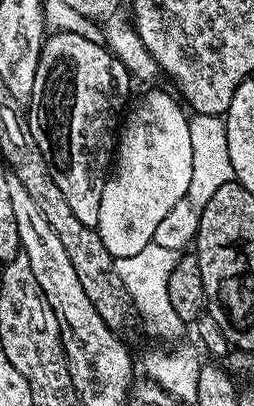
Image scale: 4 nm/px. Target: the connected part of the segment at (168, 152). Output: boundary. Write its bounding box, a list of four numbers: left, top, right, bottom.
[94,89,192,258]

